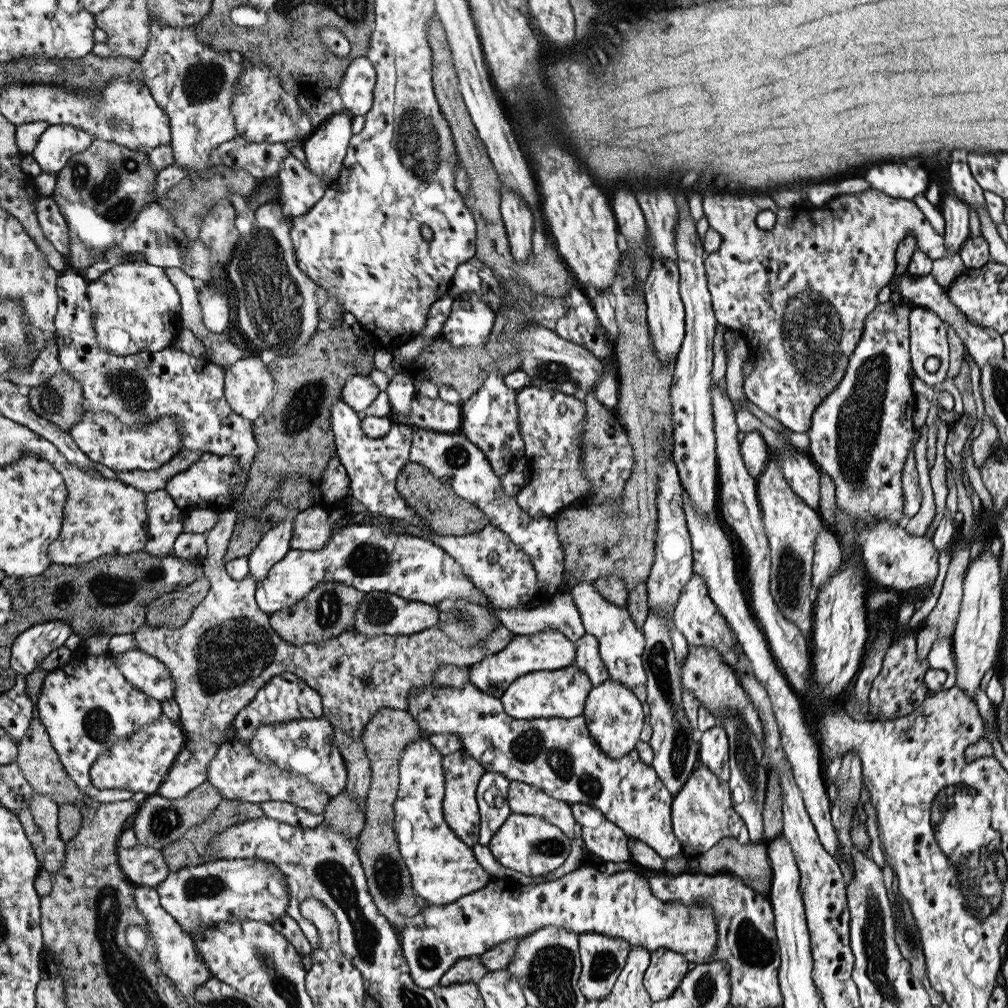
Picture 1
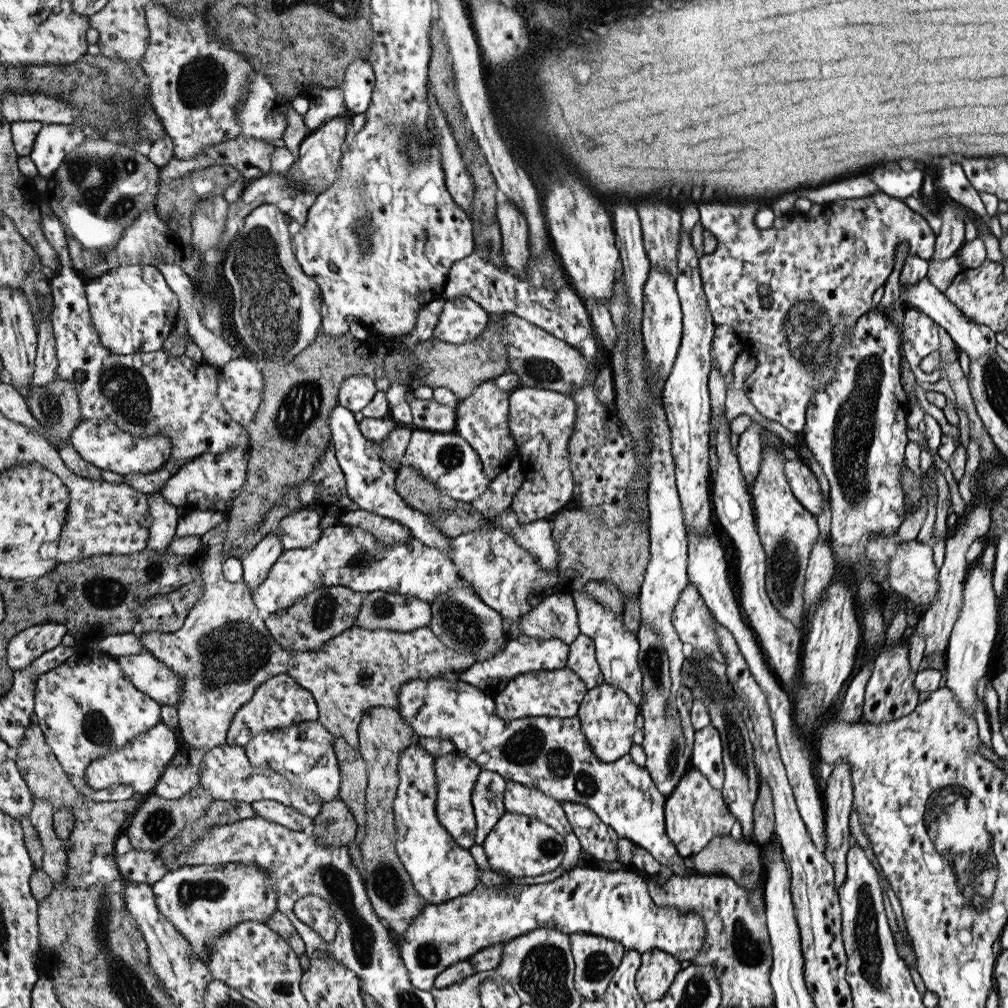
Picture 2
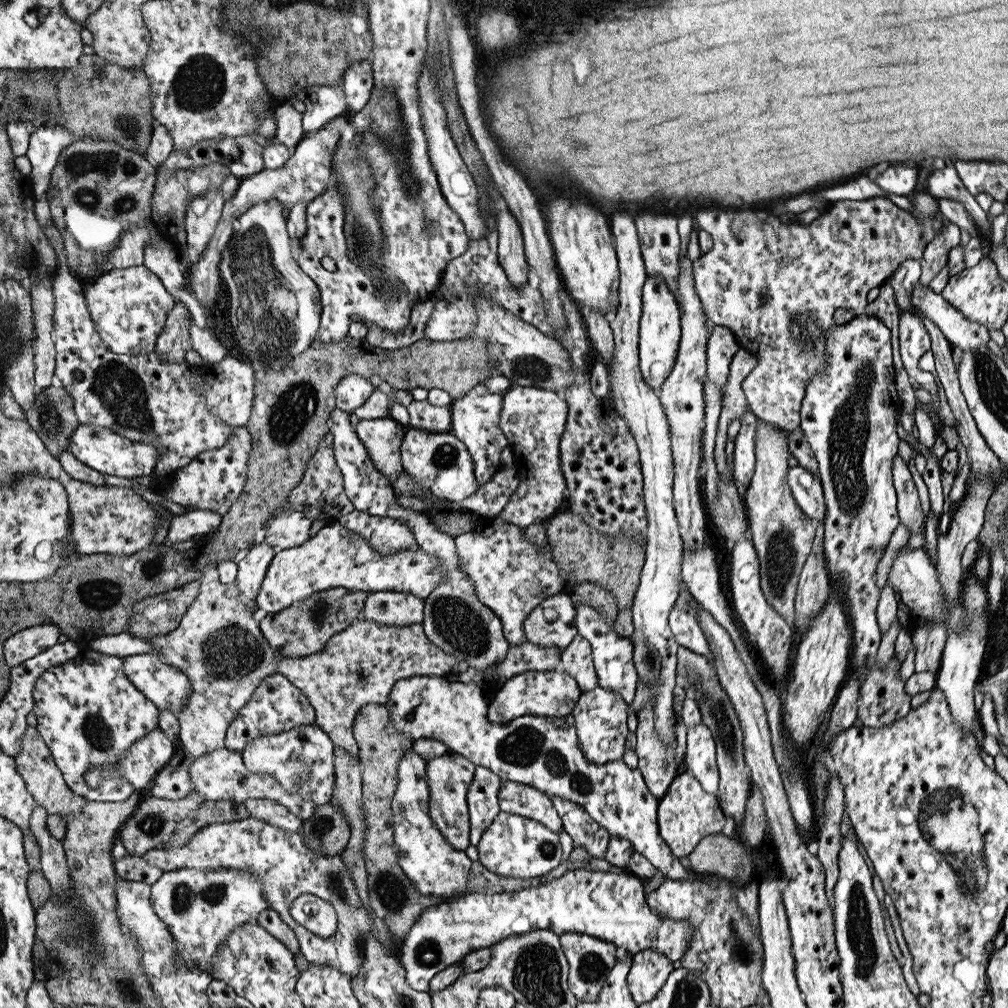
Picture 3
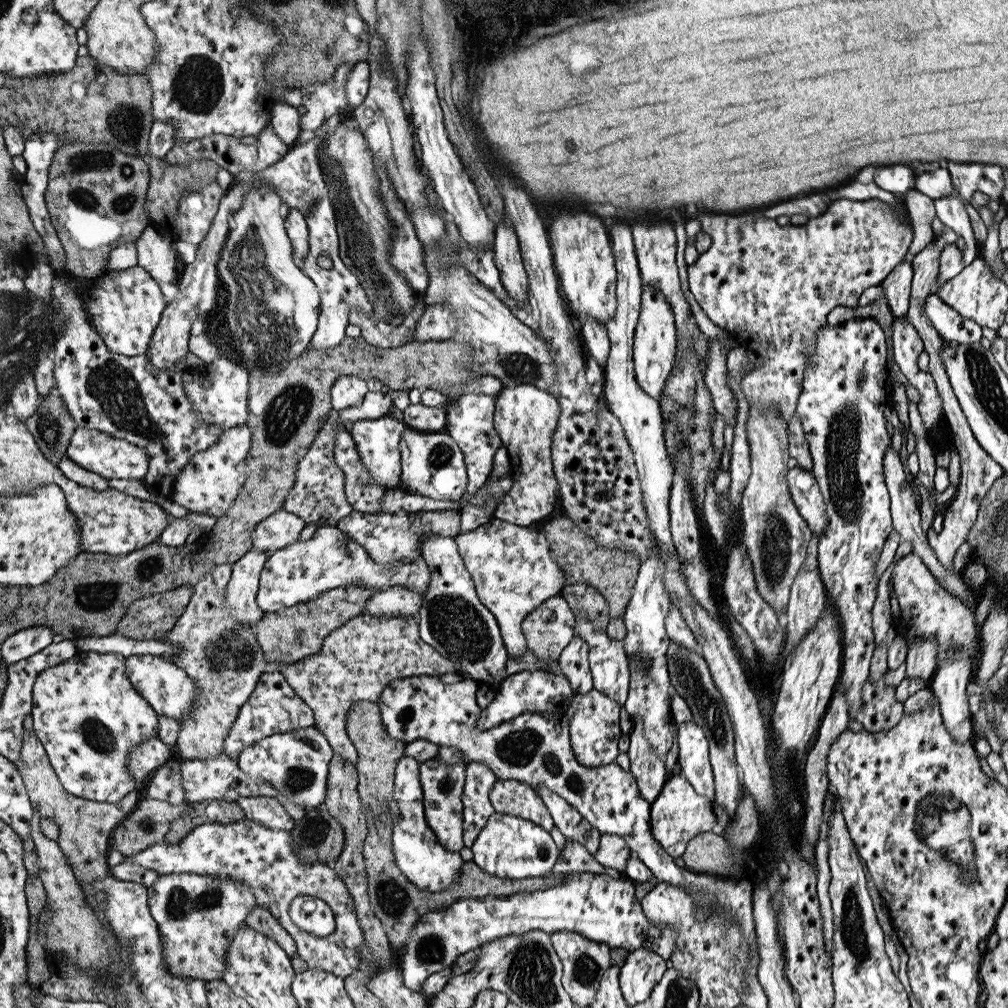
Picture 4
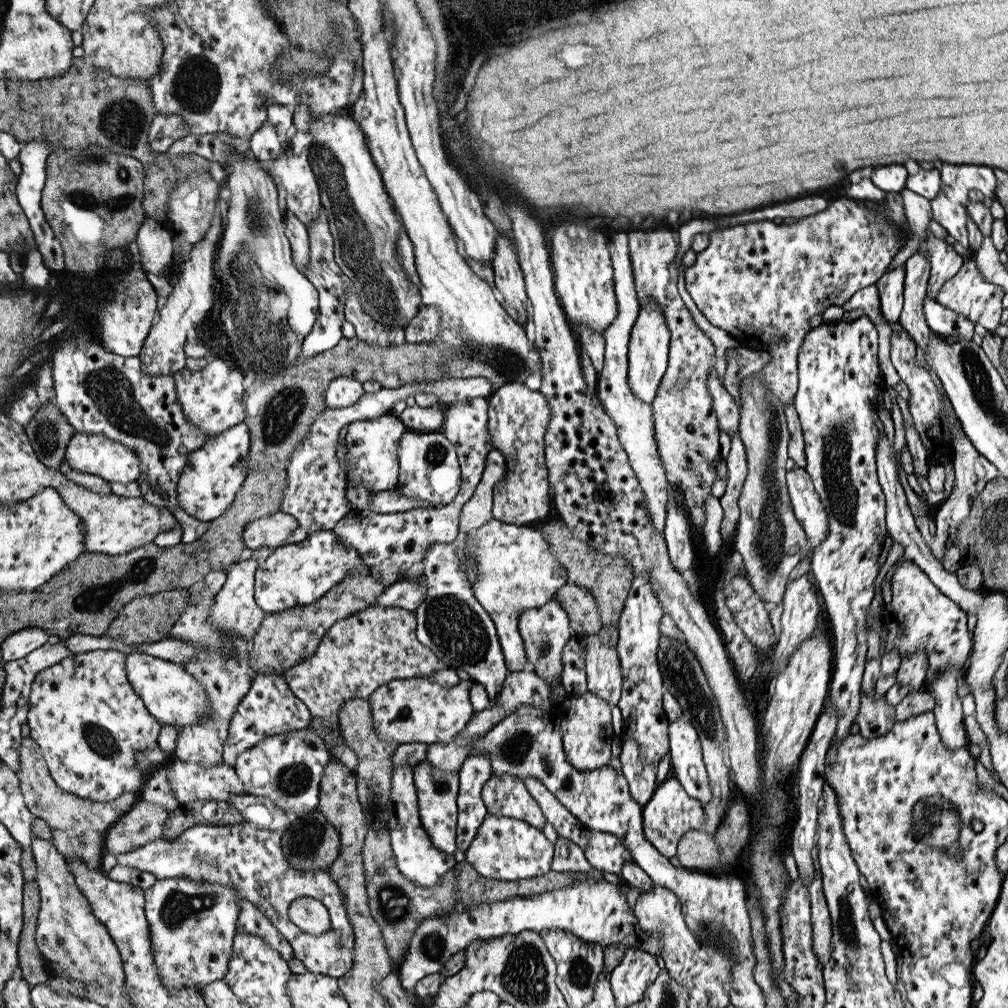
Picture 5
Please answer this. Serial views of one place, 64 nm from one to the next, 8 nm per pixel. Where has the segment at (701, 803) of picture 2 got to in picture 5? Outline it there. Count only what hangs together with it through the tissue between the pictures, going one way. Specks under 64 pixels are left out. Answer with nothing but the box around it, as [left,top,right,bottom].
[641,776,705,858]

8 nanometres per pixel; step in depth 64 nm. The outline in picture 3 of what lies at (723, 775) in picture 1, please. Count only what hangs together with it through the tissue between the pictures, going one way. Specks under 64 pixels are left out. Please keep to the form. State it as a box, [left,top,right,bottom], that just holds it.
[683,724,719,796]

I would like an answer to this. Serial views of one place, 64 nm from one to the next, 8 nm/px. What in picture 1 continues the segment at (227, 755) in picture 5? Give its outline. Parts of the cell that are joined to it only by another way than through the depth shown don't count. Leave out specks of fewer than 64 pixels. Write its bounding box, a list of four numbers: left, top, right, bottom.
[231,672,323,742]

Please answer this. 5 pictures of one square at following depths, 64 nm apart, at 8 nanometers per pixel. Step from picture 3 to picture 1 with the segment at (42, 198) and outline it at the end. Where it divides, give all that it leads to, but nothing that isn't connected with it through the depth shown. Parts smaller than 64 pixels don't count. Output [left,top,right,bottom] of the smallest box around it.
[31,126,93,172]

